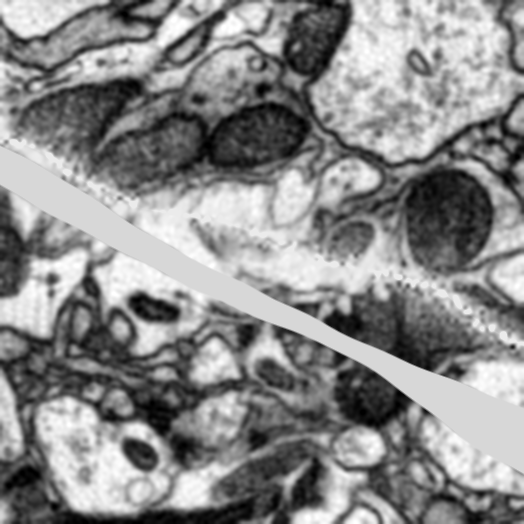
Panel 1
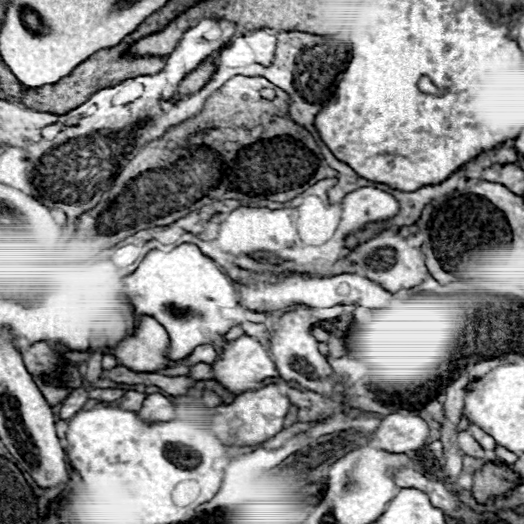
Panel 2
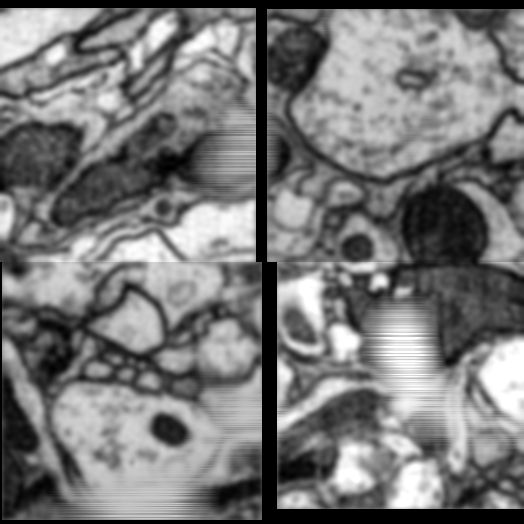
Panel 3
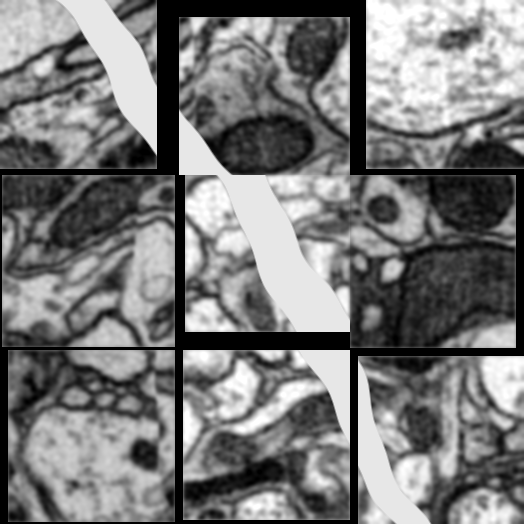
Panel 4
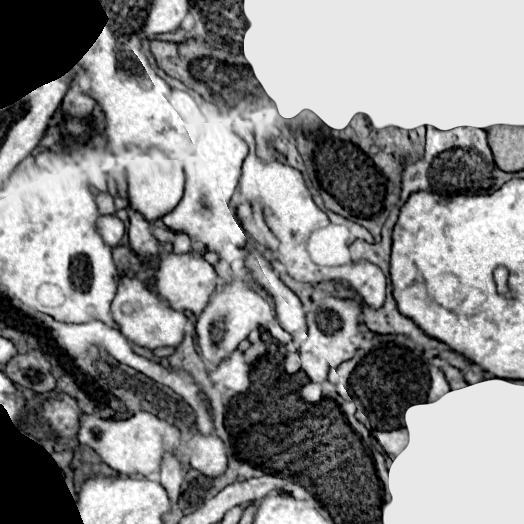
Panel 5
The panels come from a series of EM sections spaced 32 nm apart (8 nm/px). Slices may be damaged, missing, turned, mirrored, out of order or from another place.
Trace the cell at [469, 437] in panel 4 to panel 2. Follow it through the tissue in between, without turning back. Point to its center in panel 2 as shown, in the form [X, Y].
[496, 478]

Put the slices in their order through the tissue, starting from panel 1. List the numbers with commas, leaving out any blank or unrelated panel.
1, 2, 5, 3, 4

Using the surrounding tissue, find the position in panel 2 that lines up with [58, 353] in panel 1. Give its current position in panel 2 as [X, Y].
[93, 364]

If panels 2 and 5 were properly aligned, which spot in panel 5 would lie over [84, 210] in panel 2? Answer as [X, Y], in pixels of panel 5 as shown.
[205, 43]

